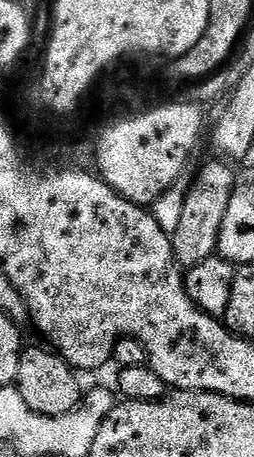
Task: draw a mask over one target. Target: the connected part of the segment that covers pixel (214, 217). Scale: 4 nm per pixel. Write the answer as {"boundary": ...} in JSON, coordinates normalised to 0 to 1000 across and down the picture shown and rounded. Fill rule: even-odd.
{"boundary":[[[886,352],[827,354],[744,400],[724,464],[709,473],[709,492],[677,514],[685,532],[685,571],[705,584],[744,586],[819,569],[819,560],[850,554],[866,525],[866,499],[882,499],[882,473],[898,464],[898,446],[913,438],[913,420],[929,396],[917,361]]]}

